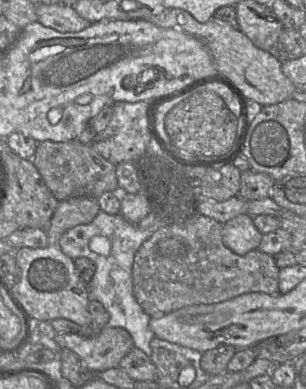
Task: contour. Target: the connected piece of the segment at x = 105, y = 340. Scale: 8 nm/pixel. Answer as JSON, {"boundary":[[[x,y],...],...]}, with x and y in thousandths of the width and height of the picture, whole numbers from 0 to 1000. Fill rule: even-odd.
{"boundary":[[[330,843],[304,869],[268,869],[235,856],[183,853],[180,877],[196,895],[252,910],[301,956],[389,943],[392,928],[438,892],[428,861],[402,843]]]}

